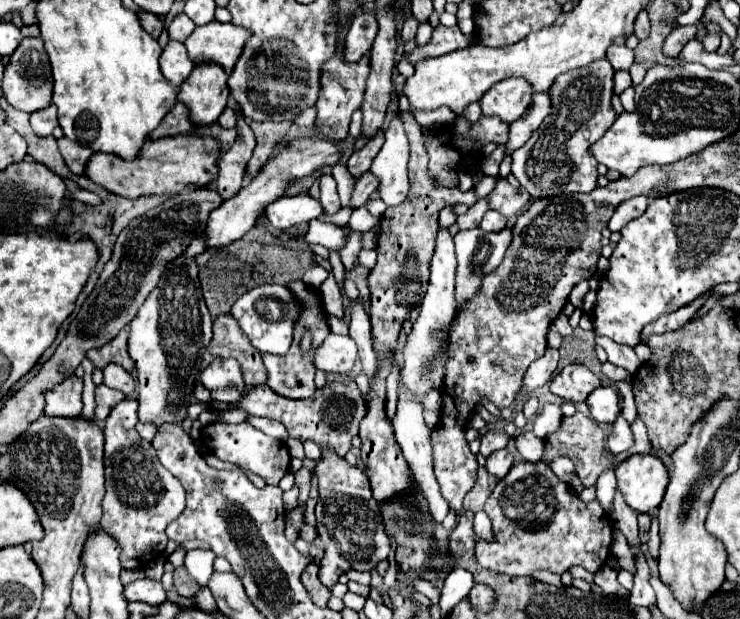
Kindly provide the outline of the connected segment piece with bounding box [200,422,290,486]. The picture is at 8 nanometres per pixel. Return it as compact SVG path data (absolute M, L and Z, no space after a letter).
M244 422L242 424L206 424L202 428L200 442L220 460L238 464L240 468L262 476L272 486L278 486L278 482L282 480L282 476L288 472L288 466L290 466L290 454L284 442L276 442L274 438L268 438L264 432Z

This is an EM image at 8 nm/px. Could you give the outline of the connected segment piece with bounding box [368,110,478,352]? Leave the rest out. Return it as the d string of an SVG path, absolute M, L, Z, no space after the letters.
M402 110L400 112L402 122L404 122L404 130L406 136L410 140L410 162L408 162L408 174L410 174L410 192L408 198L400 204L400 206L390 206L386 208L384 216L380 218L380 238L378 238L378 264L372 268L370 276L368 276L368 288L370 288L370 318L372 318L372 334L374 334L374 350L376 352L392 352L396 346L396 338L402 330L404 318L408 318L410 310L420 306L422 298L424 298L424 290L428 288L428 274L430 274L430 260L434 254L434 240L436 240L436 232L438 232L438 214L444 206L450 204L466 204L472 206L476 203L476 192L474 188L468 192L462 192L460 188L440 188L436 186L436 182L432 182L432 178L428 176L428 150L424 146L424 138L422 134L418 134L418 124L412 116L410 110Z

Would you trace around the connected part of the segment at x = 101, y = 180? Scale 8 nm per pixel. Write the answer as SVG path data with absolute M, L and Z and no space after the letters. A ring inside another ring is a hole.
M176 102L174 108L164 116L160 126L150 134L152 140L144 142L134 160L124 160L108 152L94 152L88 160L86 176L94 184L100 184L108 192L124 198L140 198L146 194L176 194L186 186L208 186L218 176L216 158L220 154L220 144L212 138L178 136L186 134L190 128L192 122L188 120L188 108L182 102Z

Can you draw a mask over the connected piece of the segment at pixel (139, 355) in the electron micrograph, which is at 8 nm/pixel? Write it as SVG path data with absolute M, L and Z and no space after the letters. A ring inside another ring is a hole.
M182 254L168 262L156 290L148 294L128 330L128 352L138 372L140 422L154 422L158 426L164 422L182 424L188 404L196 402L192 388L200 372L202 354L212 338L212 318L200 290L196 258Z

